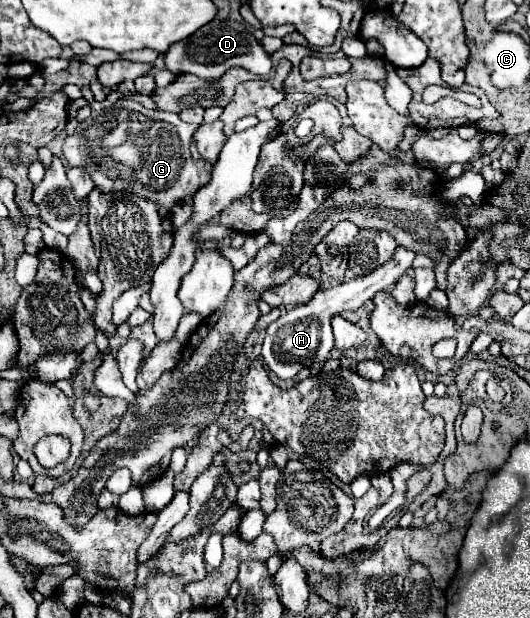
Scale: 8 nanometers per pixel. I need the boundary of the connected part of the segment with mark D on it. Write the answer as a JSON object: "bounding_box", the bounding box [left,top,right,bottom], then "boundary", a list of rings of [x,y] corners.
{"bounding_box":[164,19,272,79],"boundary":[[[214,19],[202,29],[198,29],[194,35],[190,35],[186,41],[174,43],[164,53],[166,69],[174,75],[178,73],[192,73],[204,79],[218,79],[224,75],[230,67],[246,67],[250,73],[268,75],[272,71],[272,59],[270,53],[264,51],[260,41],[254,37],[254,29],[244,21],[234,19]]]}

